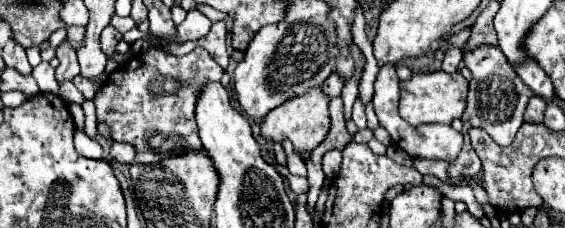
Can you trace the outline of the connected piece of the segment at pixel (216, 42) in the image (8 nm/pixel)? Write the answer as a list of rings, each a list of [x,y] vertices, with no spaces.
[[[215,22],[211,26],[211,32],[207,36],[203,36],[201,40],[197,40],[197,46],[205,48],[211,58],[225,70],[229,66],[229,50],[227,50],[227,44],[225,44],[225,38],[227,38],[227,32],[225,32],[225,24],[223,22]]]

